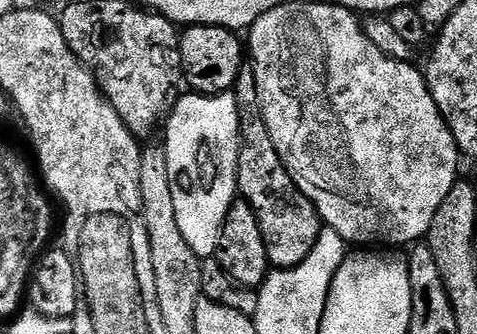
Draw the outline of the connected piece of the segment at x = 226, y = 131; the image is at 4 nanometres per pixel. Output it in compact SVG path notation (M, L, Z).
M231 92L220 96L180 95L166 117L169 183L185 242L200 258L218 253L225 214L237 198L239 183L239 104Z

